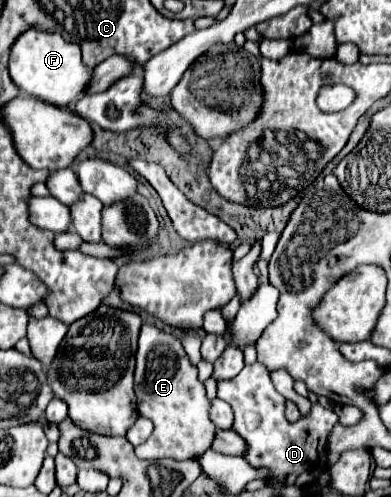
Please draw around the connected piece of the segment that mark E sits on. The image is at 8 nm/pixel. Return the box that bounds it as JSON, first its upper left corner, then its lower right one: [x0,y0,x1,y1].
[135,325,217,461]

